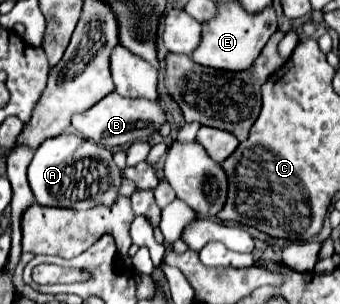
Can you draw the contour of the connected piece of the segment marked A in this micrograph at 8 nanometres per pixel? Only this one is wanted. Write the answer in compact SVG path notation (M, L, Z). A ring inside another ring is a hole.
M57 135L39 145L29 165L29 185L39 205L91 209L95 205L113 205L121 185L121 173L113 163L111 151L79 135Z

